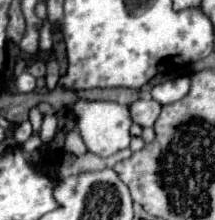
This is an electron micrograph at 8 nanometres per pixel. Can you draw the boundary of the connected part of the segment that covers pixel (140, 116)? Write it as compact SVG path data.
M141 98L141 100L135 100L131 106L129 106L129 114L131 114L131 120L137 122L139 126L147 128L147 126L153 126L157 116L161 112L161 104L151 100L151 98Z

